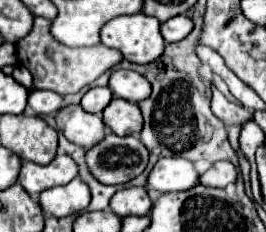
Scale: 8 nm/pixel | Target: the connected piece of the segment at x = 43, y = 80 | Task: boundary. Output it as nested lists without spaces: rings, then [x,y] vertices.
[[[35,18],[33,28],[27,36],[17,40],[17,58],[19,62],[33,74],[33,88],[47,88],[61,96],[79,92],[93,80],[97,80],[103,72],[113,68],[117,62],[121,62],[121,52],[113,48],[105,48],[103,44],[95,44],[89,48],[69,48],[63,44],[57,44],[49,36],[49,20]]]

